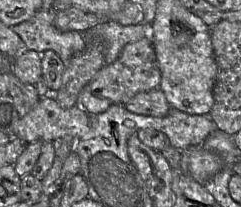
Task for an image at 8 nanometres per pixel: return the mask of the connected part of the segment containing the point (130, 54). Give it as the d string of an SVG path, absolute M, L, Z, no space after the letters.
M151 36L128 43L120 55L111 64L105 65L90 81L91 93L97 98L106 98L113 104L125 105L136 94L158 89L161 81L161 71L156 58Z

